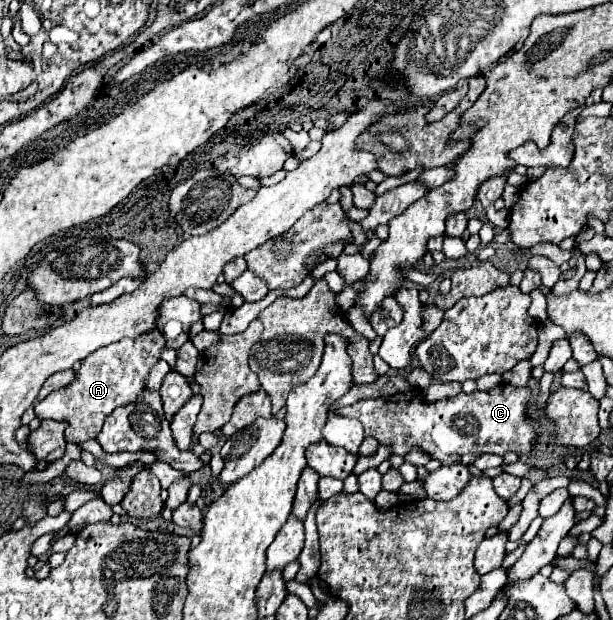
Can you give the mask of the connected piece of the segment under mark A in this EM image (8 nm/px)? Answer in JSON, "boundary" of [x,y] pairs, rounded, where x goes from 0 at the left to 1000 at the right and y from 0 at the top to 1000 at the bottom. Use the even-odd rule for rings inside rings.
{"boundary":[[[248,532],[245,539],[235,539],[225,548],[202,545],[189,555],[170,558],[147,571],[131,597],[127,610],[108,623],[65,645],[57,655],[57,668],[65,677],[106,677],[116,685],[116,698],[108,698],[108,711],[132,716],[160,703],[170,674],[189,661],[192,655],[222,648],[232,639],[232,629],[238,626],[235,613],[245,600],[245,594],[261,581],[261,568],[268,565],[271,552],[261,545],[258,532]]]}

